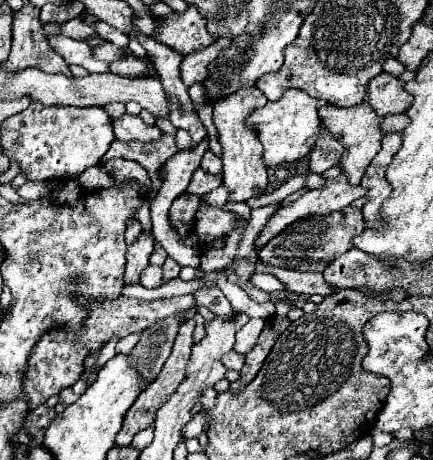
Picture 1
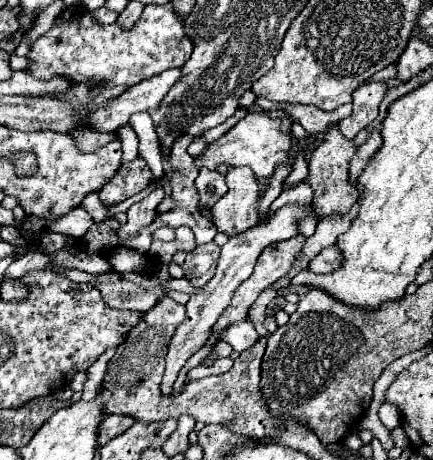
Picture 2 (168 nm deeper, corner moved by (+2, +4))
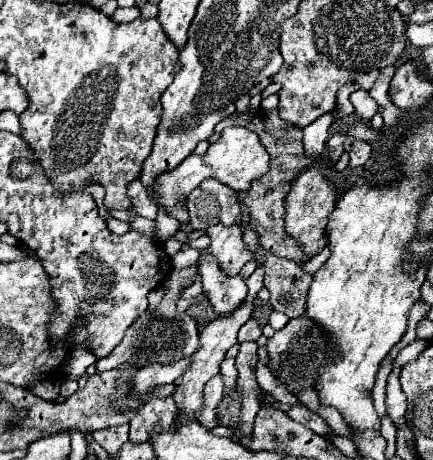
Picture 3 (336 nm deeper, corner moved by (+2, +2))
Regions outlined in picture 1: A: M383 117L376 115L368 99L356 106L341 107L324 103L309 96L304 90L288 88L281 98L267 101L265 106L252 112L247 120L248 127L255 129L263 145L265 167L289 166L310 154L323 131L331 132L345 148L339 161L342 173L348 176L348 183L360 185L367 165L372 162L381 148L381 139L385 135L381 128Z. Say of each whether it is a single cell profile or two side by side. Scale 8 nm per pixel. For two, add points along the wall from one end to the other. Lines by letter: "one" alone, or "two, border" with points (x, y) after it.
A: two, border (321, 102), (317, 107), (317, 112), (319, 121), (325, 130)

